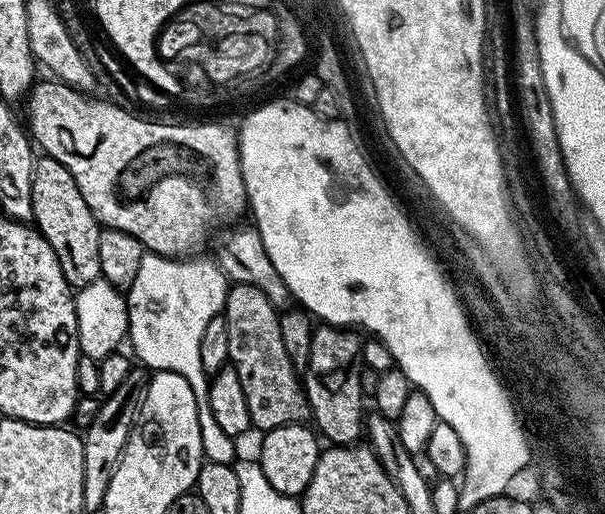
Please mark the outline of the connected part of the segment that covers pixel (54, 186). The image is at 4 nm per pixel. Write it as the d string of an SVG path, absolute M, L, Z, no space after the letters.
M48 156L36 159L31 184L31 204L36 229L41 231L47 244L51 244L70 287L80 288L100 278L99 236L102 227L91 208L87 208L87 200L83 200L83 192L79 192L79 184L75 184L73 174L63 164L59 164L59 160Z

